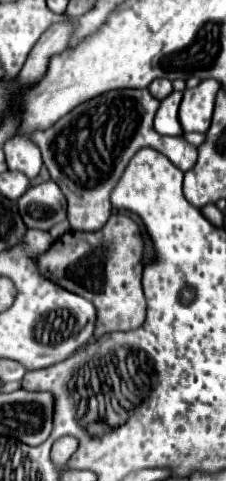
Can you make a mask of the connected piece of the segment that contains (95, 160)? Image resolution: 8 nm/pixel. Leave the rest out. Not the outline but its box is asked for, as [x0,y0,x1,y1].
[28,89,196,231]

